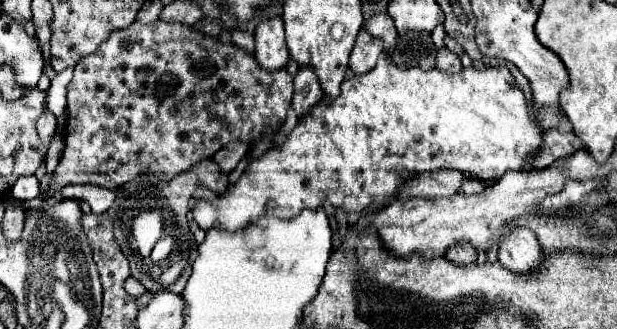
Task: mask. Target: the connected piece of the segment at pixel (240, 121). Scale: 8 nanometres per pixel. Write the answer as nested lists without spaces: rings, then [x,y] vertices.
[[[136,20],[128,28],[112,30],[108,40],[74,68],[74,78],[68,84],[66,148],[46,194],[54,196],[68,184],[94,184],[114,190],[138,174],[158,174],[162,180],[170,180],[198,160],[212,158],[222,146],[236,140],[256,142],[266,130],[284,122],[292,90],[292,74],[286,68],[268,72],[250,52],[200,34],[192,26],[166,20],[142,24]]]

